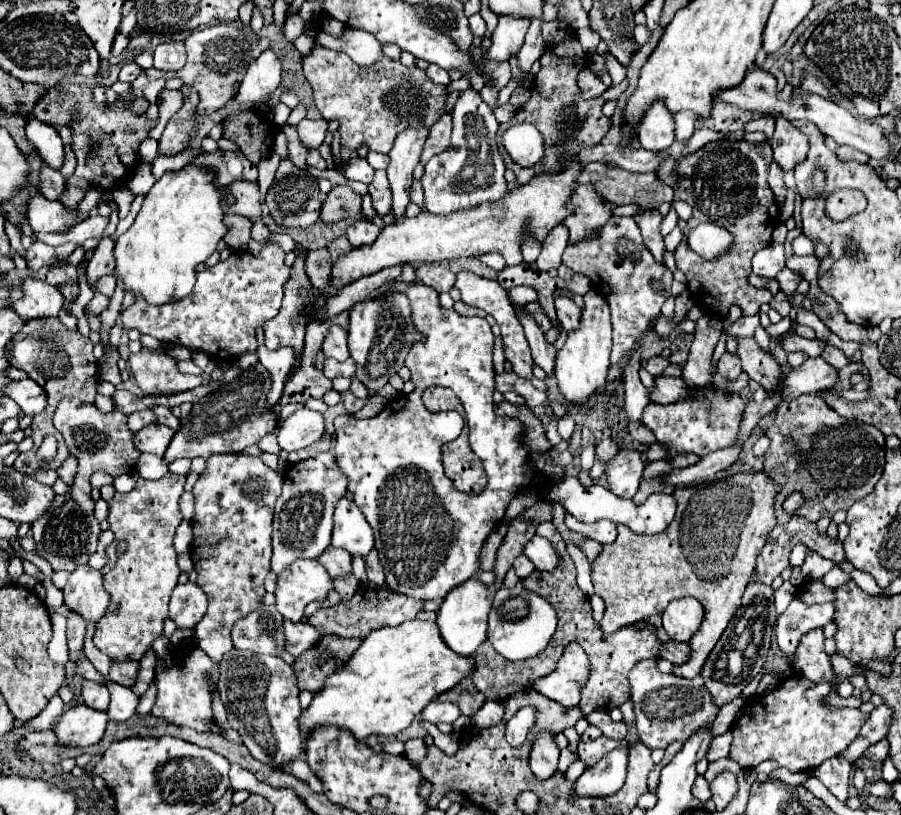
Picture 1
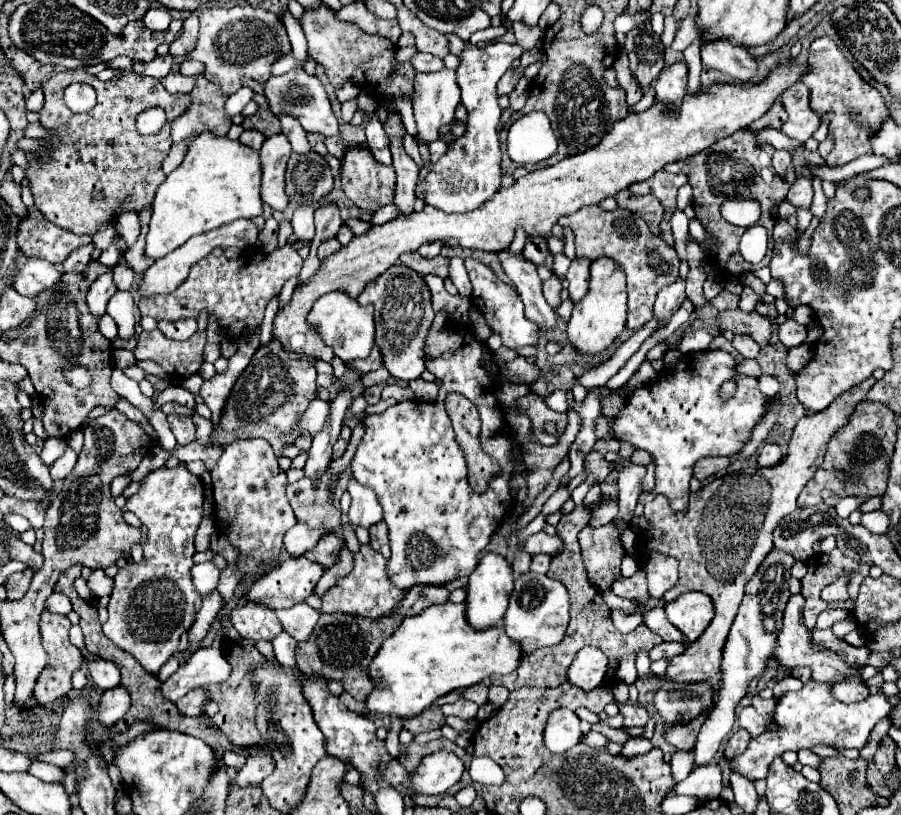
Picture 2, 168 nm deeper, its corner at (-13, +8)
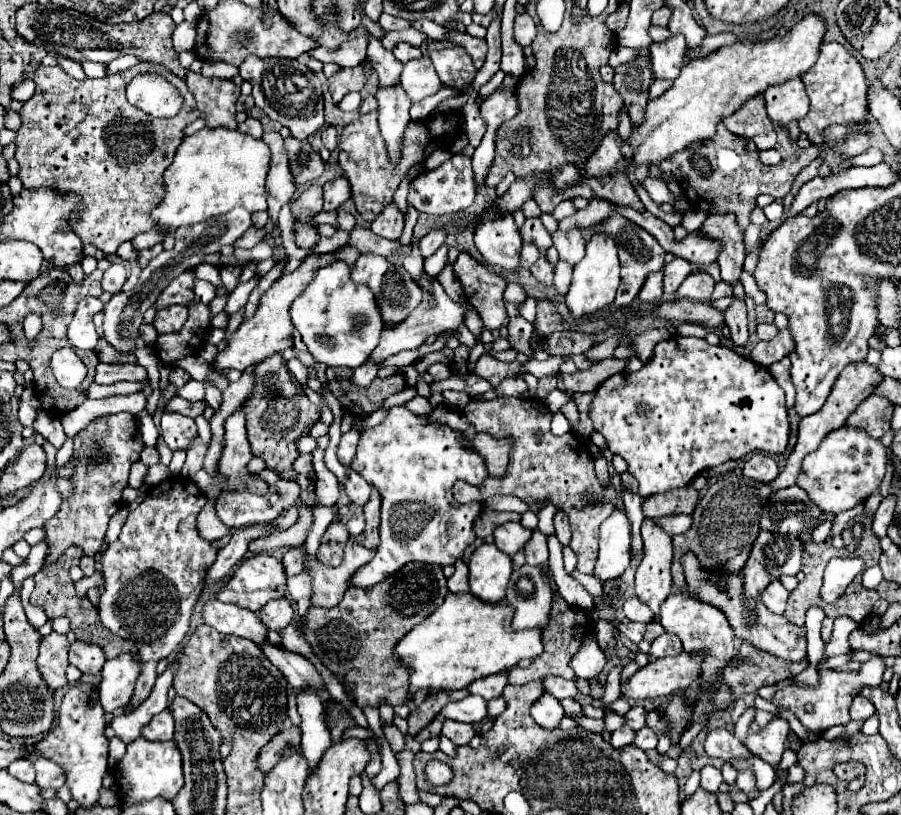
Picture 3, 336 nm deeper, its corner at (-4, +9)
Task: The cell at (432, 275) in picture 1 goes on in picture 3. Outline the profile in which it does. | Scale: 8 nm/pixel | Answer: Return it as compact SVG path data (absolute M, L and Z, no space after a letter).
M353 226L347 244L357 248L361 254L381 254L385 258L399 248L399 242L387 242L385 238L379 238L377 234L363 226Z

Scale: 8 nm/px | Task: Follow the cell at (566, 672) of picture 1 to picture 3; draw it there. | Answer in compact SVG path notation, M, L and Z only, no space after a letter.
M587 634L575 654L575 658L571 660L571 668L575 670L577 678L595 678L597 674L601 674L601 670L605 668L607 658L605 652L599 648L597 640L593 634Z

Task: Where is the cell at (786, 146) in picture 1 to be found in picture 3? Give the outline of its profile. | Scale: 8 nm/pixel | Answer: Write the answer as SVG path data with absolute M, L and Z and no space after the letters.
M793 78L789 82L783 82L781 86L769 86L763 92L763 98L767 104L769 118L783 126L807 114L809 98L805 94L805 86L801 78Z

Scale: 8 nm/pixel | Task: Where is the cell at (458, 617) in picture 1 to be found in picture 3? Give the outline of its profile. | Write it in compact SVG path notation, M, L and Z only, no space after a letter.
M481 544L469 560L471 594L483 602L497 604L505 598L507 582L513 572L513 562L495 544Z

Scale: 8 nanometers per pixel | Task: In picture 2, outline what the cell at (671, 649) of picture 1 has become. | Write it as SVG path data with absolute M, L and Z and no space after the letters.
M654 607L648 609L644 615L644 625L648 625L656 635L660 635L664 641L676 641L676 643L684 643L684 635L668 621L666 613L662 607Z

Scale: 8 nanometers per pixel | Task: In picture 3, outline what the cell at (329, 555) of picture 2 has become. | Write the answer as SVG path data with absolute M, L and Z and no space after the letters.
M289 548L285 554L283 554L283 566L285 566L285 572L287 576L295 576L303 570L303 550L301 548Z

